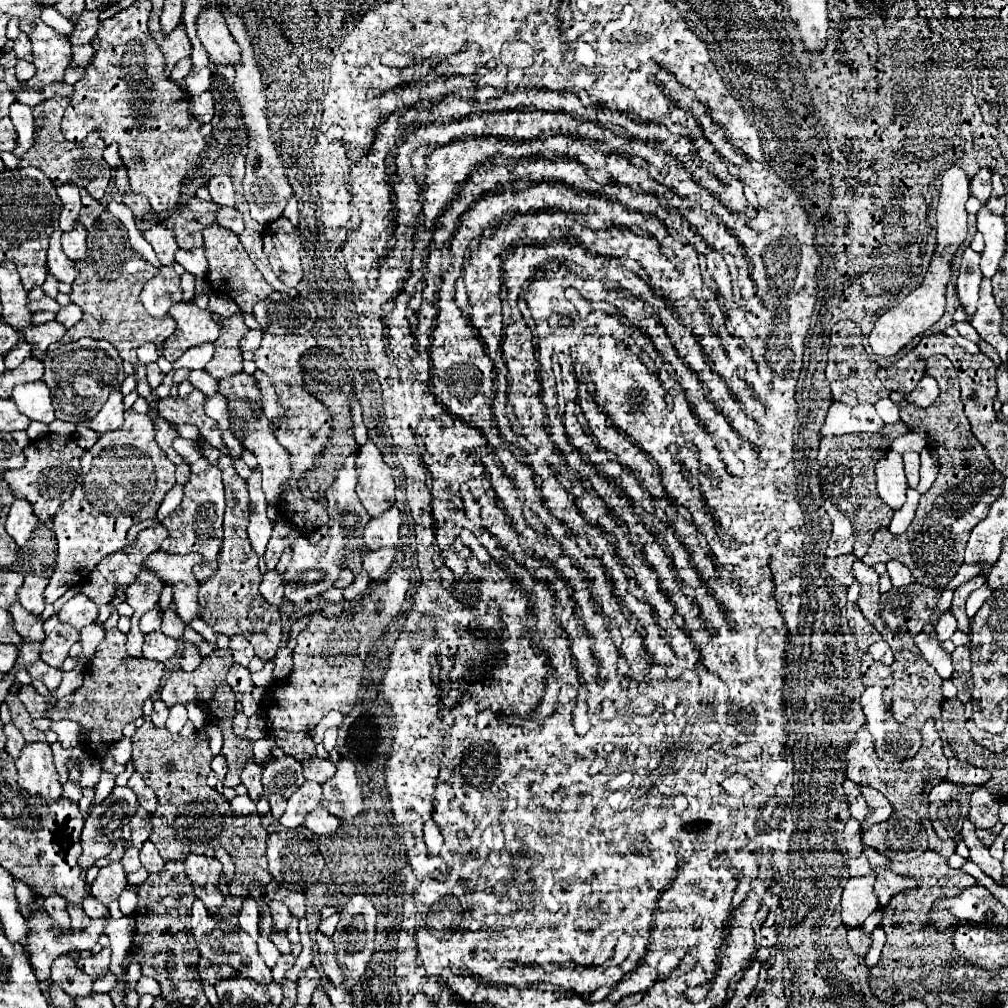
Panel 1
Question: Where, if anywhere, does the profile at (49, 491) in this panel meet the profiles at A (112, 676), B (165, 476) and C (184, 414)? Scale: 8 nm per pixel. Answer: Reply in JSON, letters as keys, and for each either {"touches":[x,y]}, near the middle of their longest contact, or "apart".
{"A":"apart","B":{"touches":[73,488]},"C":"apart"}

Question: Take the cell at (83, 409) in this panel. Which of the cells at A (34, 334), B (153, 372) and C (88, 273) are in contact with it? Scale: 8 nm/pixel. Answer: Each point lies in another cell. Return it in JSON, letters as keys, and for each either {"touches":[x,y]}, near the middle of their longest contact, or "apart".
{"A":{"touches":[49,348]},"B":"apart","C":{"touches":[97,339]}}

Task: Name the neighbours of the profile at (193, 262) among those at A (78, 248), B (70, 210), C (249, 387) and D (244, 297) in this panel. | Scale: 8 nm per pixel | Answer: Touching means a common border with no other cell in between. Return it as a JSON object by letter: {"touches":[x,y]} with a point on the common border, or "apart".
{"A":"apart","B":"apart","C":"apart","D":{"touches":[206,260]}}

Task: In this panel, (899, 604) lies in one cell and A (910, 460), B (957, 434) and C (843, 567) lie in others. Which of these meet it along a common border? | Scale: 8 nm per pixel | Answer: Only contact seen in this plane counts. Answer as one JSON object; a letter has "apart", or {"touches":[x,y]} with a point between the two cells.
{"A":"apart","B":{"touches":[927,586]},"C":"apart"}

